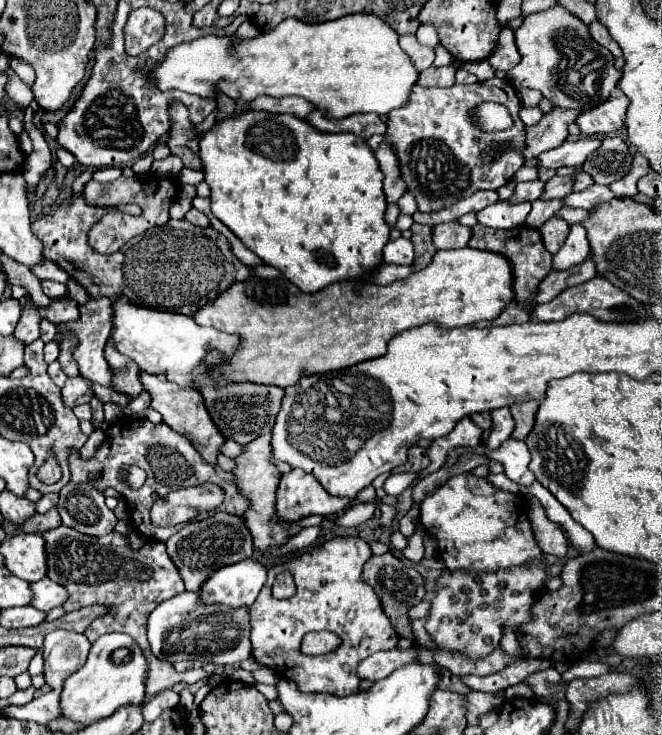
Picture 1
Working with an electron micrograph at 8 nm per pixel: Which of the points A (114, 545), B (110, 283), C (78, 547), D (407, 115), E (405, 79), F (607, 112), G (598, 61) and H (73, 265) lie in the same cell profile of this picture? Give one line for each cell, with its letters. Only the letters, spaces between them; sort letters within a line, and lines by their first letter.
A C
B H
D
E
F
G

